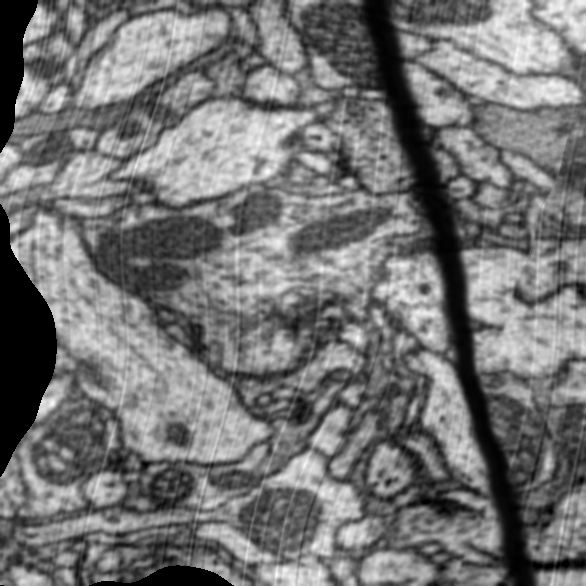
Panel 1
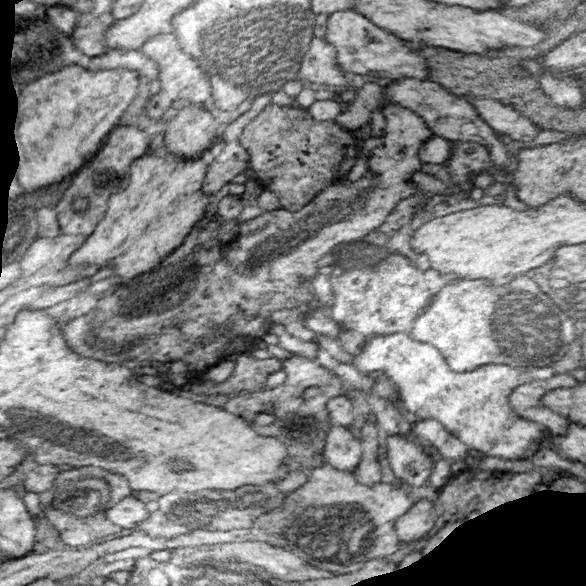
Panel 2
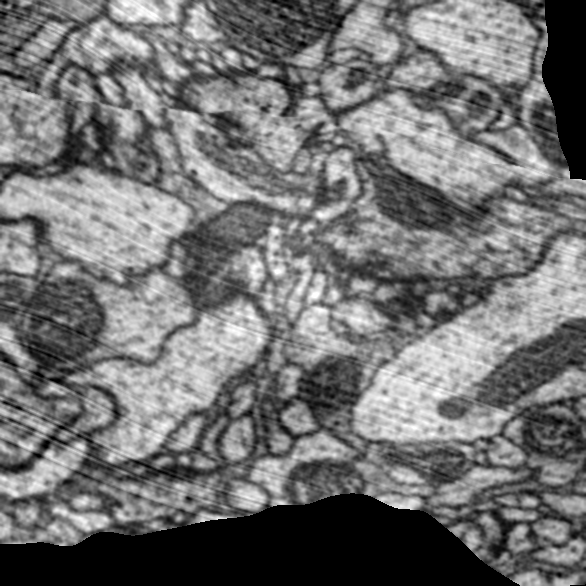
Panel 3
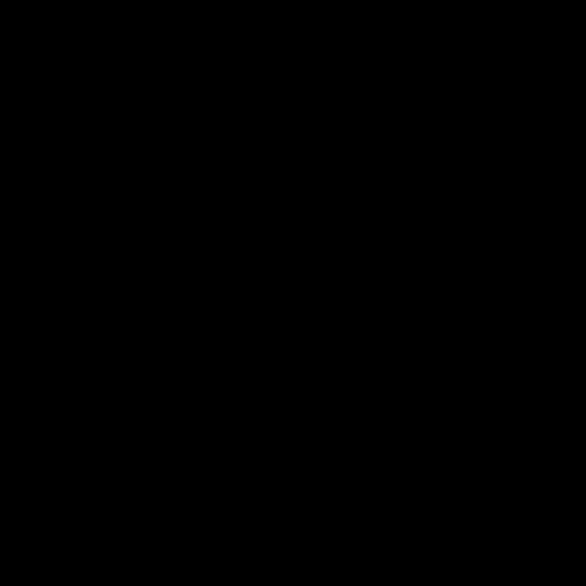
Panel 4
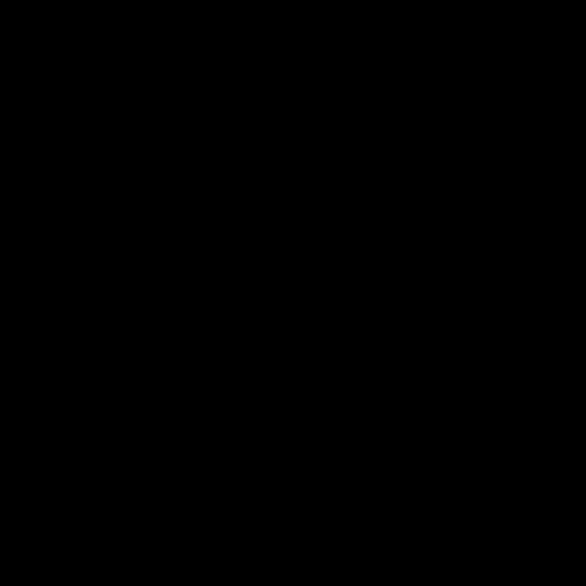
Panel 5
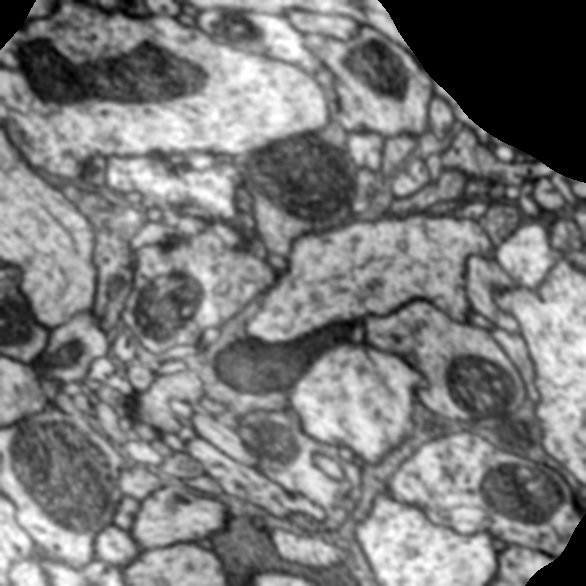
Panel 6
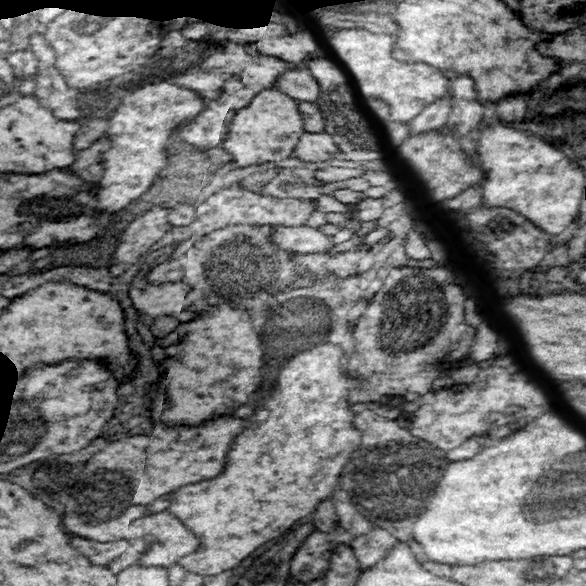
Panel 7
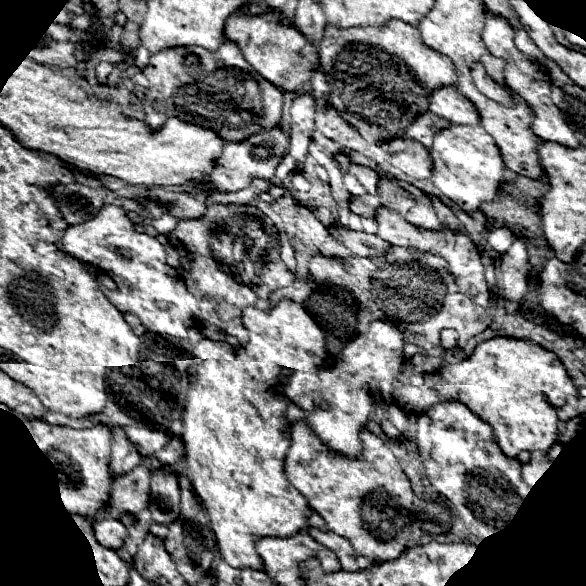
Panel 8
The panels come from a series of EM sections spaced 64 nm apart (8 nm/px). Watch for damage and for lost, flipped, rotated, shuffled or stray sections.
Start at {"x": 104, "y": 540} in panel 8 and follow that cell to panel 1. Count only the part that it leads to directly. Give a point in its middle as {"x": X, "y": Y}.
{"x": 351, "y": 536}

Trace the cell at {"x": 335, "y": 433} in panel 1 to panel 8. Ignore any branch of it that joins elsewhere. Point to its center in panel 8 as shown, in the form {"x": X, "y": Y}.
{"x": 124, "y": 454}

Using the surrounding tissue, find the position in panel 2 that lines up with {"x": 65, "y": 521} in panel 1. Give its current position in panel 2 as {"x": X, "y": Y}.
{"x": 107, "y": 542}

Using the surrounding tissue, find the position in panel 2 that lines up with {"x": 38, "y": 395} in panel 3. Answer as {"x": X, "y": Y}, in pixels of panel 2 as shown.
{"x": 573, "y": 385}

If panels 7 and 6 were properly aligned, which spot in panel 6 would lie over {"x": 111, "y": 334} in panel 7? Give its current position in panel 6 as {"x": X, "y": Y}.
{"x": 379, "y": 510}

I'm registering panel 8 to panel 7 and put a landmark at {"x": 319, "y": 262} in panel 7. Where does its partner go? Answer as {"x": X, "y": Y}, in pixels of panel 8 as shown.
{"x": 352, "y": 258}

